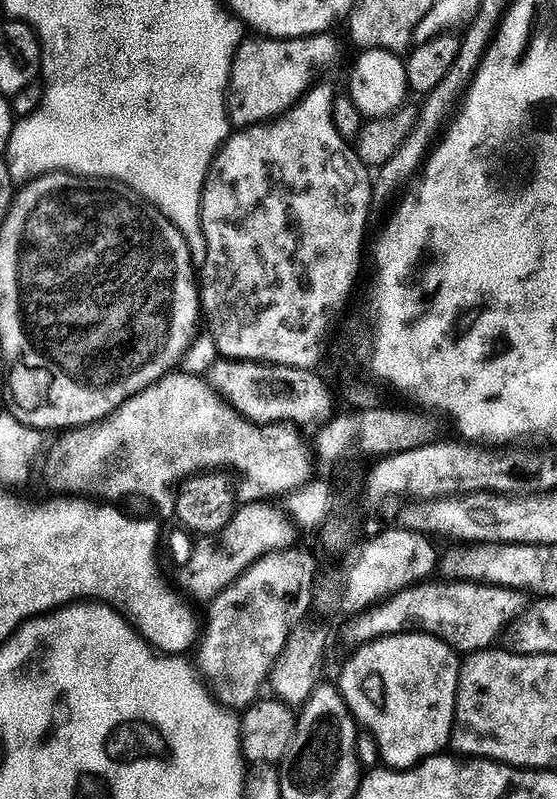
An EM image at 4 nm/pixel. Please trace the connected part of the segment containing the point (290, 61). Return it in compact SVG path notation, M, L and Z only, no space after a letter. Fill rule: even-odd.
M312 35L293 40L258 38L260 40L252 40L249 44L248 41L241 43L236 49L236 58L232 62L232 76L228 80L226 107L229 121L237 129L243 130L267 124L283 116L289 108L295 108L317 83L316 75L326 71L339 58L340 48L332 36L334 35Z

